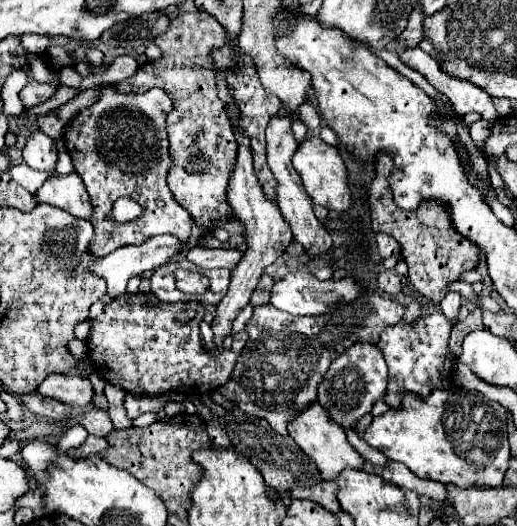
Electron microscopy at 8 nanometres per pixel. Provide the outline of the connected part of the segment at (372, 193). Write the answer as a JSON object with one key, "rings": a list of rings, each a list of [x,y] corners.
{"rings":[[[389,156],[377,158],[377,176],[369,188],[369,216],[373,232],[391,234],[401,244],[401,256],[409,266],[409,280],[429,302],[439,304],[447,294],[447,284],[455,282],[463,272],[473,270],[479,262],[479,248],[453,230],[447,210],[437,202],[421,202],[415,212],[399,212],[389,192],[387,174],[393,168]]]}

